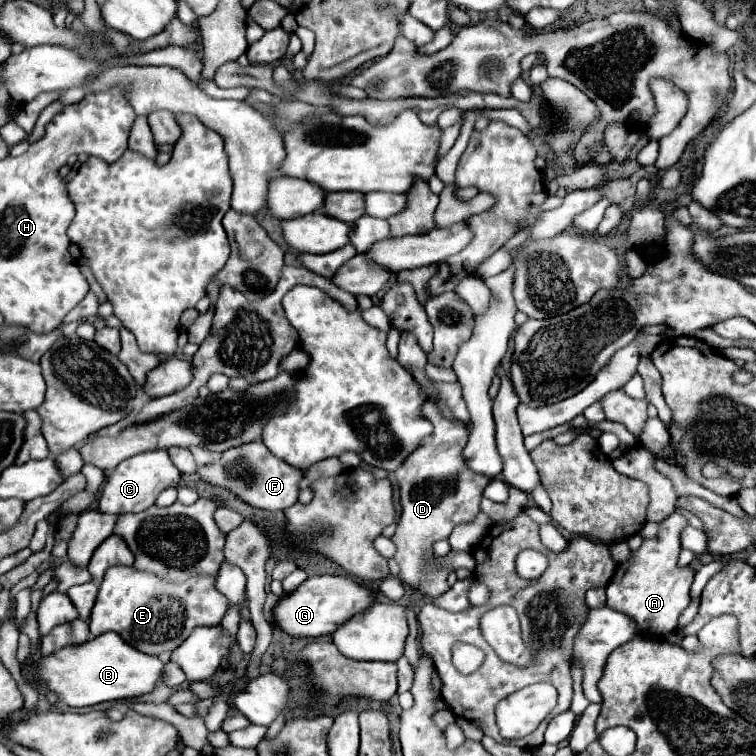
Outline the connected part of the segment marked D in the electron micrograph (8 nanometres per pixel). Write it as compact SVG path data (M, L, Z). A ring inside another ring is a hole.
M426 400L422 412L428 420L432 420L434 432L426 438L426 442L418 446L418 452L412 452L406 458L406 464L402 464L402 468L396 470L402 516L392 540L398 548L394 556L394 560L400 566L398 580L408 586L418 586L424 590L426 596L434 598L448 590L448 582L446 582L448 572L438 570L434 574L422 574L424 556L430 556L432 544L436 540L448 538L456 524L474 520L474 516L480 510L482 492L490 480L486 476L478 476L470 472L462 460L462 448L466 446L470 434L468 426L446 420L438 412L434 400Z

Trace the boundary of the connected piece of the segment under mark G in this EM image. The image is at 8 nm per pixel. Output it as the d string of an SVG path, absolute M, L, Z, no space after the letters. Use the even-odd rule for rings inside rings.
M314 576L304 580L296 590L288 596L280 598L280 602L272 608L272 624L280 628L284 634L294 638L318 638L332 634L338 624L346 622L354 612L360 612L366 604L374 602L374 594L346 576Z

